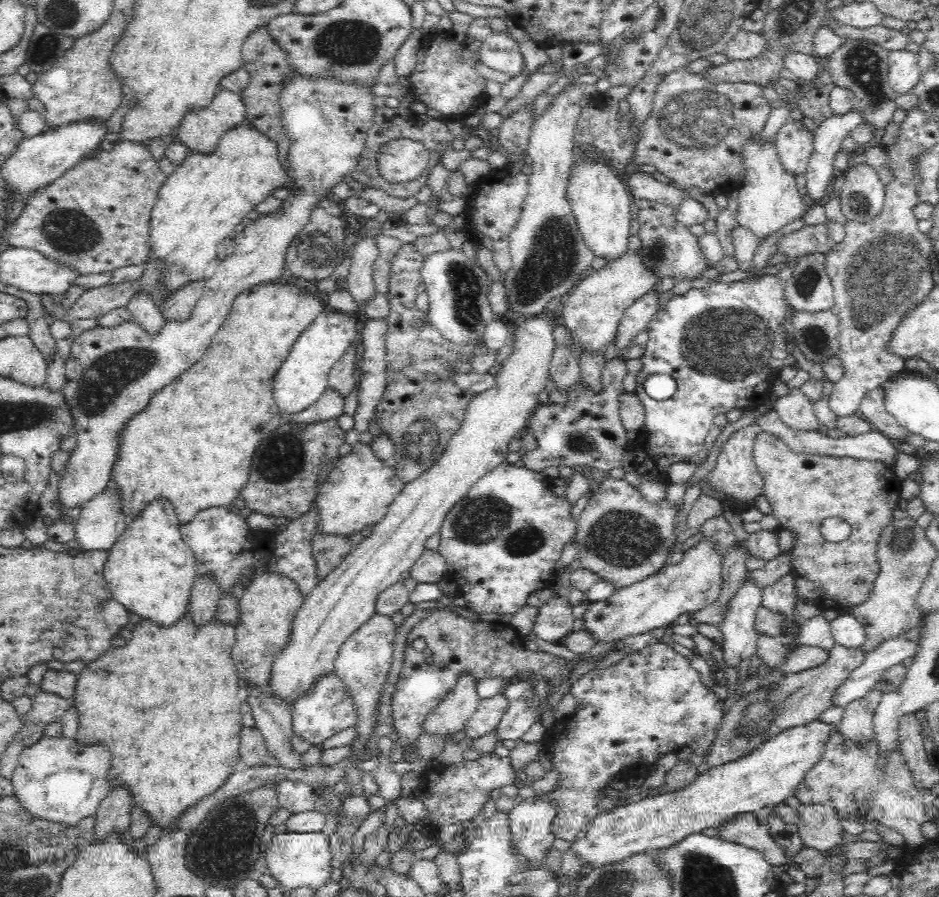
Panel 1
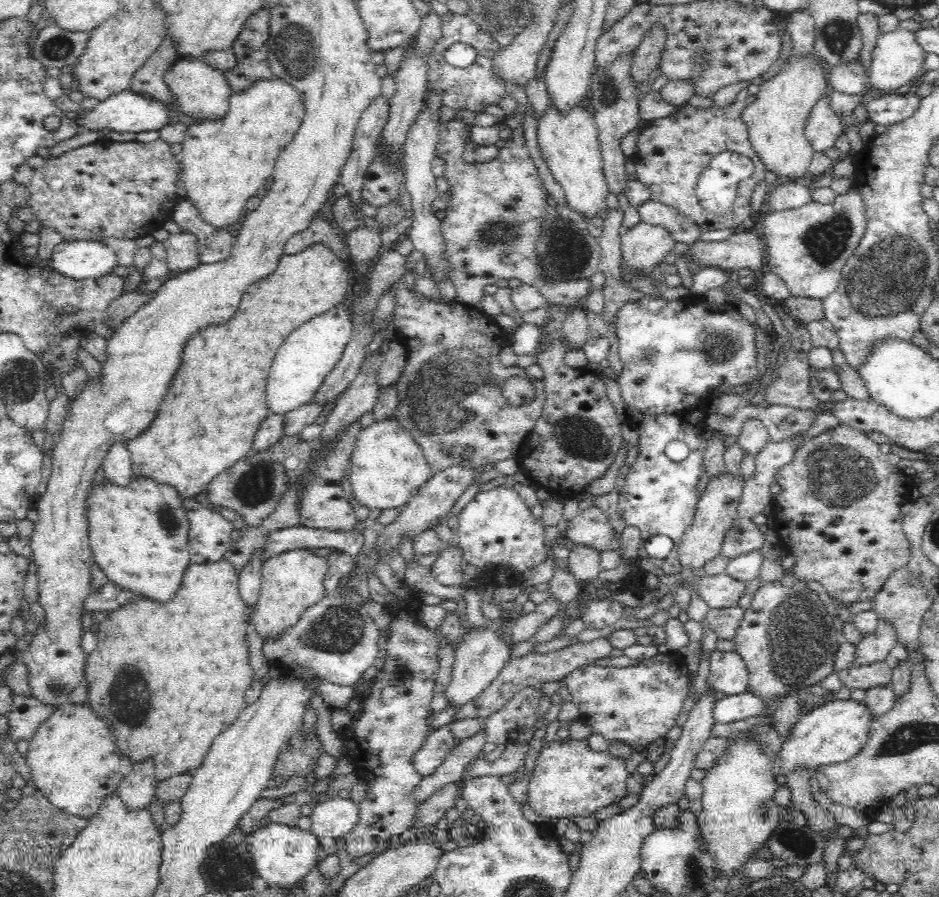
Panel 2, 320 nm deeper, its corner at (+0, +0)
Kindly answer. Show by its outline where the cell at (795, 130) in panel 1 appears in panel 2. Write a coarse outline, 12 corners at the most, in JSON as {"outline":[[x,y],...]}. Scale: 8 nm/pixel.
{"outline":[[829,96],[813,106],[806,138],[818,153],[832,148],[848,128]]}

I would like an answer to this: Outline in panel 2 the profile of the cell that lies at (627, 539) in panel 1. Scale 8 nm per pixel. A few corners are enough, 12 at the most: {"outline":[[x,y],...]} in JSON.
{"outline":[[599,507],[579,510],[567,522],[575,544],[612,548],[614,530]]}

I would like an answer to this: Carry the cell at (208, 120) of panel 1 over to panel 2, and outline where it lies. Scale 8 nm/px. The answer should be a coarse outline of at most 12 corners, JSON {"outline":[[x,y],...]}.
{"outline":[[179,58],[164,82],[194,120],[223,117],[232,93],[223,71]]}

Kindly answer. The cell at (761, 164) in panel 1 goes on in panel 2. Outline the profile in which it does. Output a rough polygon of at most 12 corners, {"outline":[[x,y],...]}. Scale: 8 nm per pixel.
{"outline":[[791,52],[741,117],[764,166],[808,177],[828,68]]}

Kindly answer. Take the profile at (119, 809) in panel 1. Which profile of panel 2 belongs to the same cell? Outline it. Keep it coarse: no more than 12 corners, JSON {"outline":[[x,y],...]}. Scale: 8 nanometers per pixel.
{"outline":[[153,759],[133,763],[116,791],[128,810],[150,804],[159,782]]}

